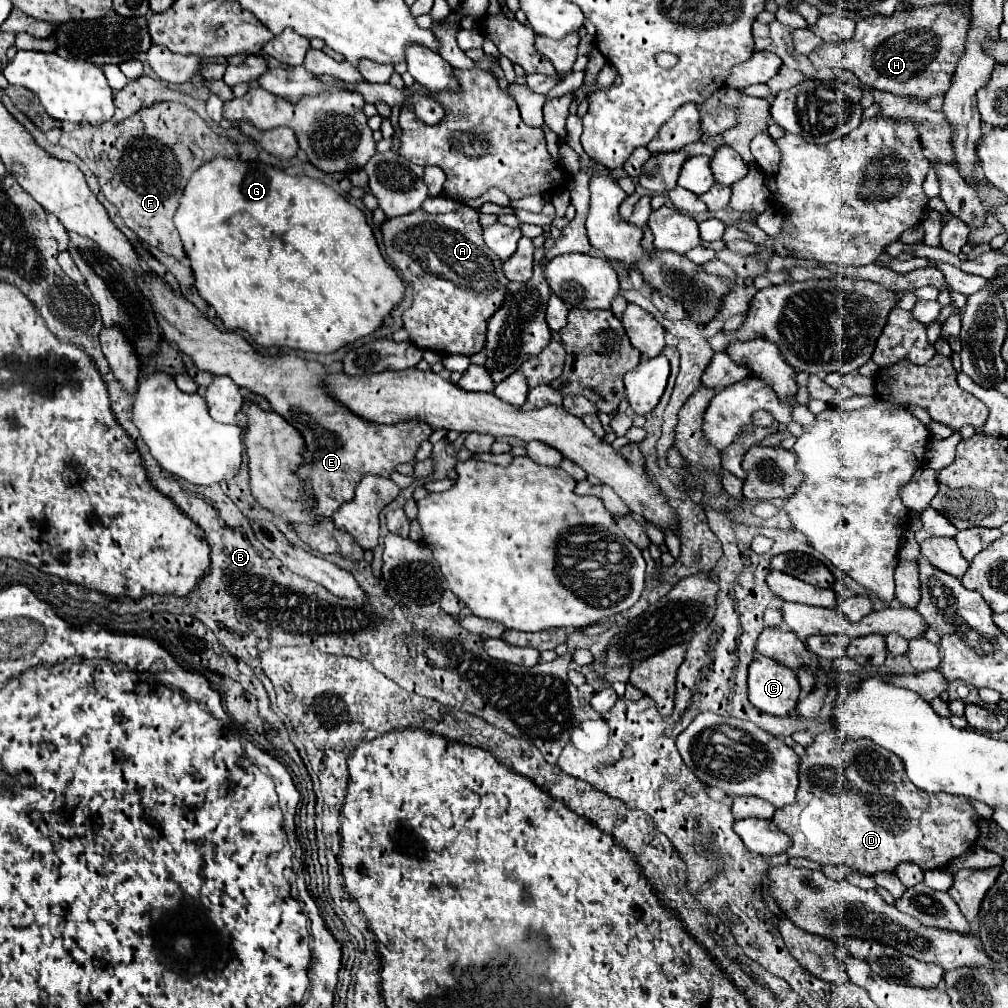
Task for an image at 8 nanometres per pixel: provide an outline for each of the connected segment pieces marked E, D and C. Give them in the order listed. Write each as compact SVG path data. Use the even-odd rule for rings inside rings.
M154 273L144 277L140 289L154 305L154 313L164 331L164 337L174 341L178 349L198 365L198 369L210 371L212 375L228 375L238 387L246 387L252 393L266 397L272 409L302 433L308 451L304 455L304 465L298 469L298 475L310 479L316 495L316 513L324 519L318 519L310 527L294 525L294 531L318 553L340 553L350 561L360 561L364 549L358 547L358 543L346 531L336 529L330 521L330 515L342 503L354 499L354 489L366 473L390 477L398 463L412 461L420 443L430 437L432 429L418 421L406 421L402 425L370 423L350 413L322 391L322 375L326 369L318 361L300 359L296 355L268 357L256 353L242 335L216 329L216 325L202 317L190 301L176 297L172 289L166 287L164 281Z
M834 729L818 733L814 743L806 747L806 757L800 763L800 785L794 805L776 809L772 821L790 839L792 847L786 851L790 857L804 857L820 865L848 865L866 873L888 871L892 873L898 863L910 861L920 865L924 871L942 869L954 857L970 849L978 837L978 827L974 825L974 809L956 795L948 793L928 793L918 789L904 773L902 759L898 759L888 749L874 745L870 739L840 741ZM836 777L846 777L850 787L836 793Z
M756 657L748 669L748 699L762 713L790 717L798 705L800 685L796 673L784 665Z

